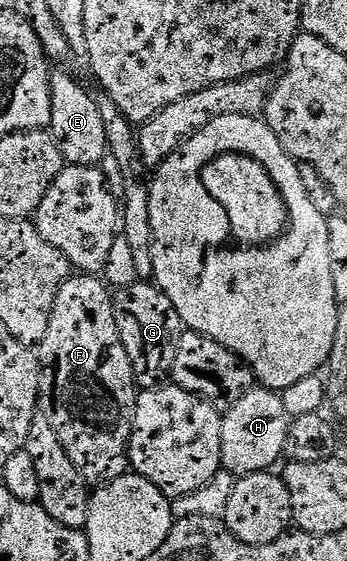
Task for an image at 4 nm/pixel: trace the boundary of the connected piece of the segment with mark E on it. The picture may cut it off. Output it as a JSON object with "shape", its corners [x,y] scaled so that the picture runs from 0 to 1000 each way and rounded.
{"shape":[[[159,128],[147,135],[147,176],[153,178],[153,200],[141,237],[167,257],[184,291],[207,296],[285,296],[294,282],[311,280],[314,269],[303,250],[303,214],[291,214],[291,193],[280,193],[274,184],[277,169],[259,168],[210,134]]]}

